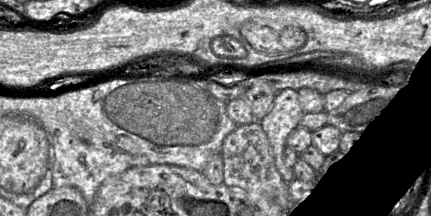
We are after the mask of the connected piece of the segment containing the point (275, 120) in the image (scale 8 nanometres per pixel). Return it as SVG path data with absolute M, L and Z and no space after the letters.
M286 88L276 93L270 111L260 121L272 147L276 168L287 183L295 176L293 168L284 161L283 151L289 134L300 125L303 114L297 90Z

